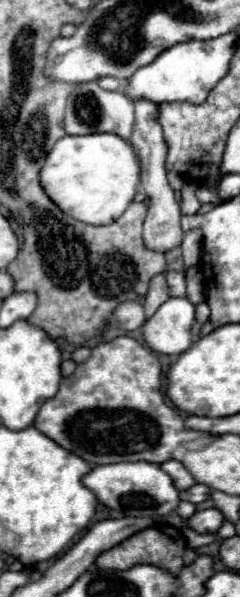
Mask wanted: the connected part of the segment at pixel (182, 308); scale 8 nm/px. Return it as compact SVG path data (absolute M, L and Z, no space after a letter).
M171 297L143 323L143 339L155 353L181 355L191 347L193 319L193 303L185 297Z

